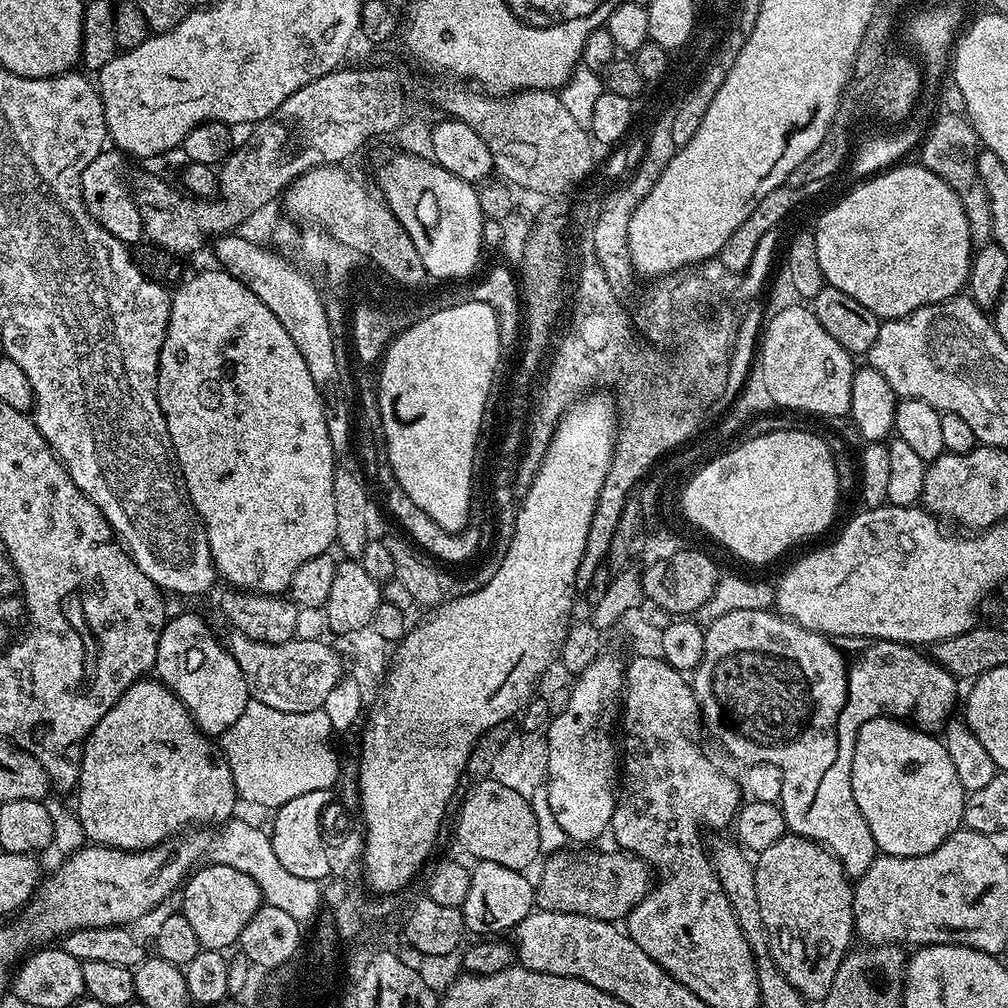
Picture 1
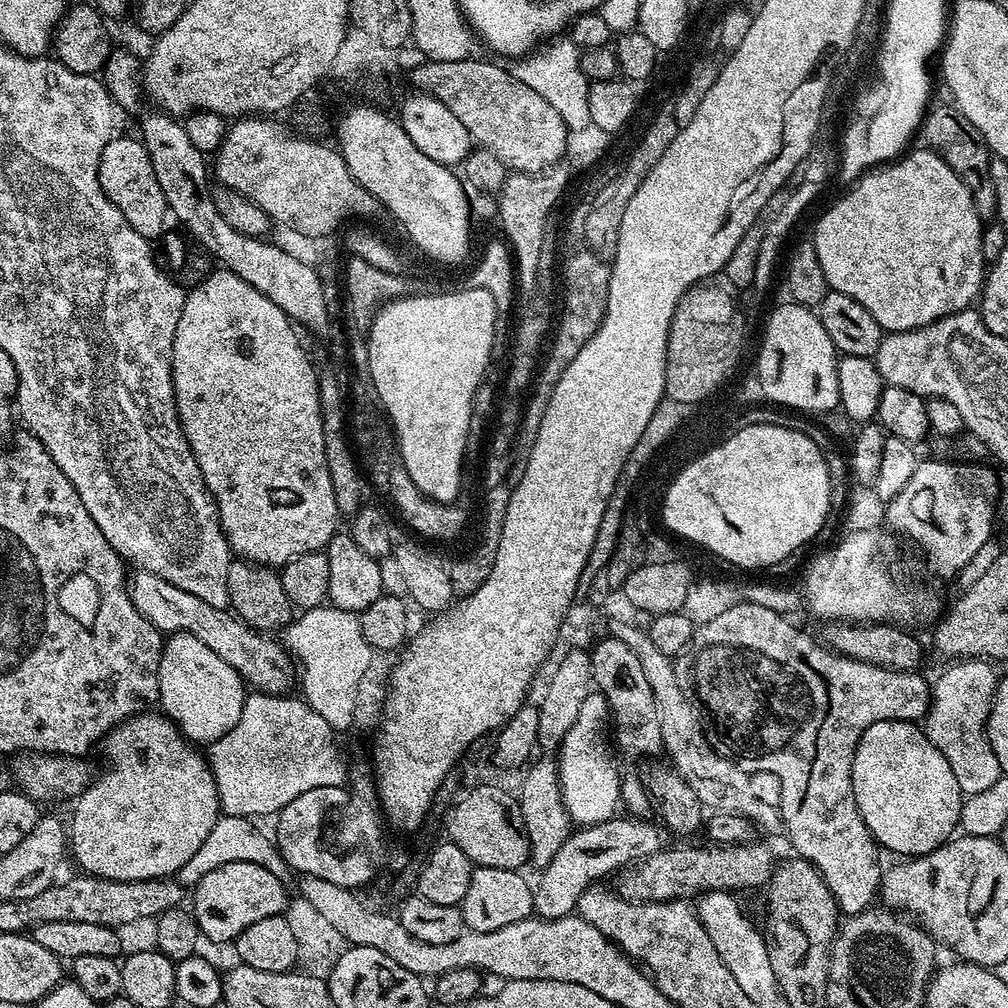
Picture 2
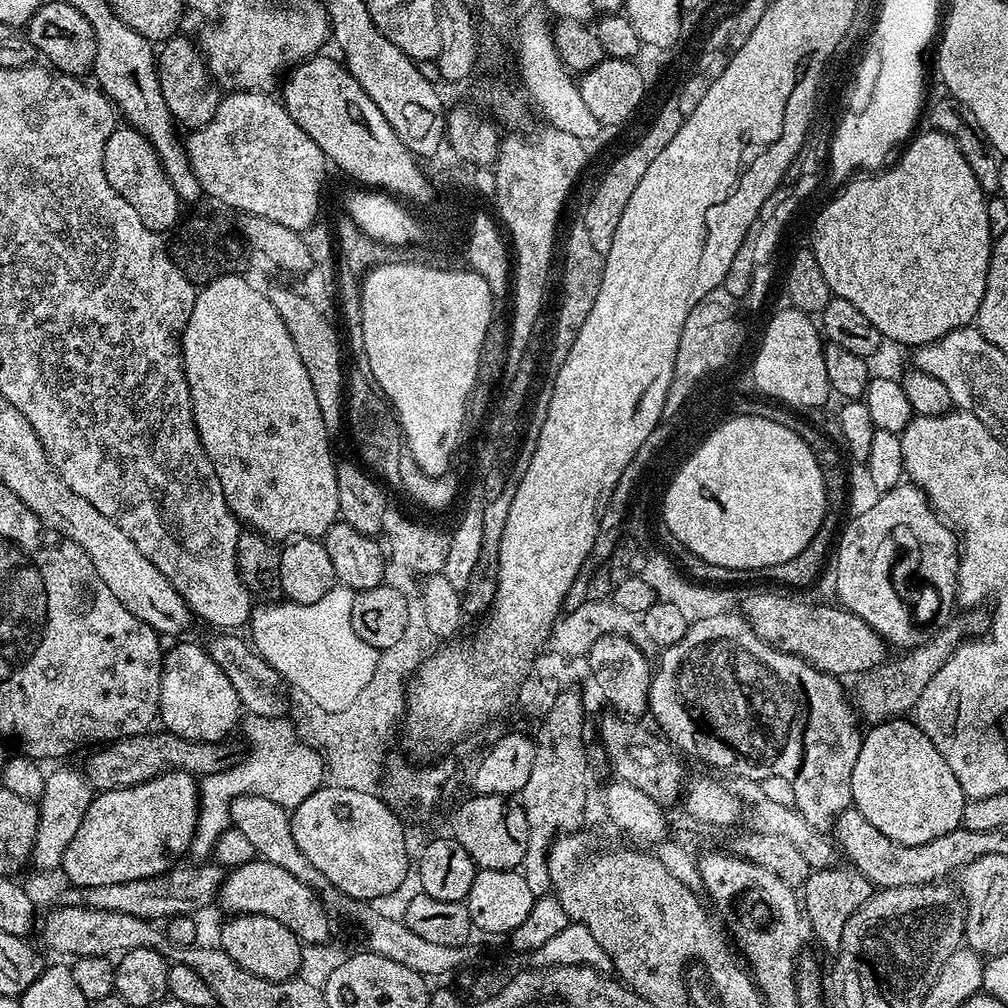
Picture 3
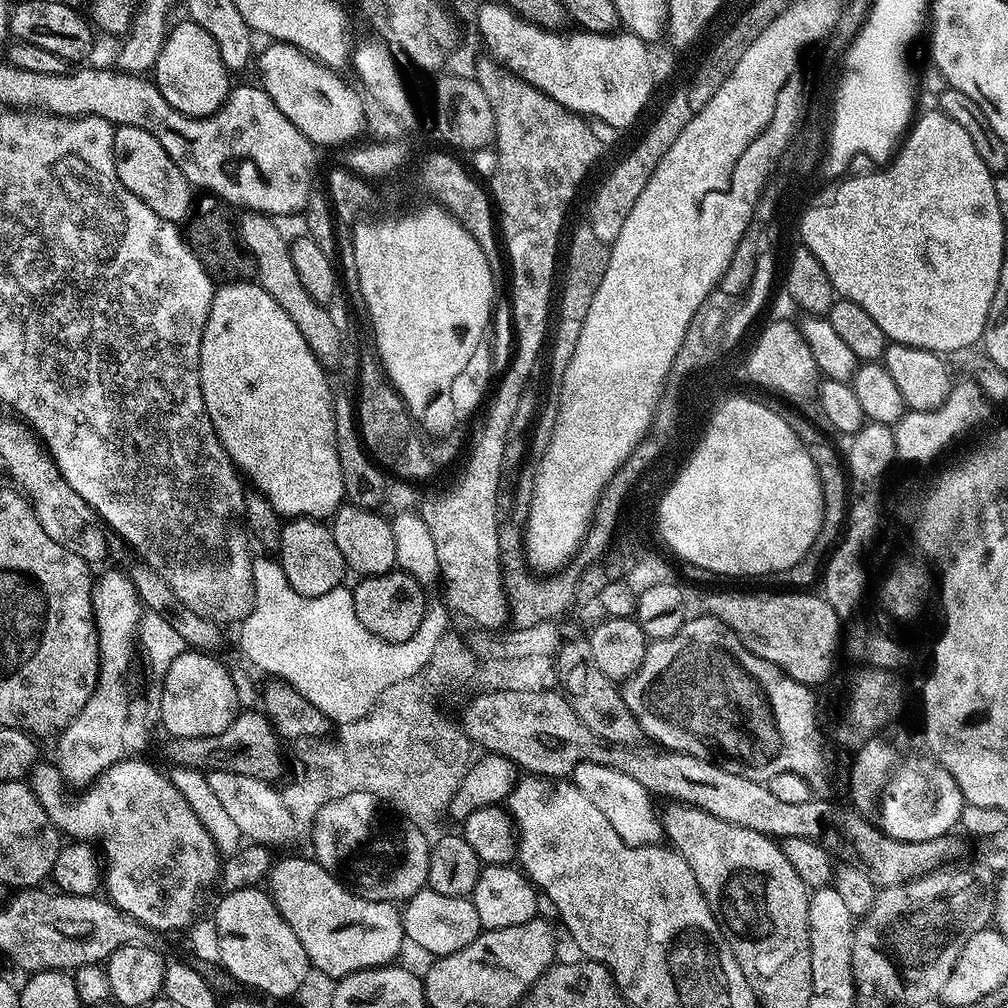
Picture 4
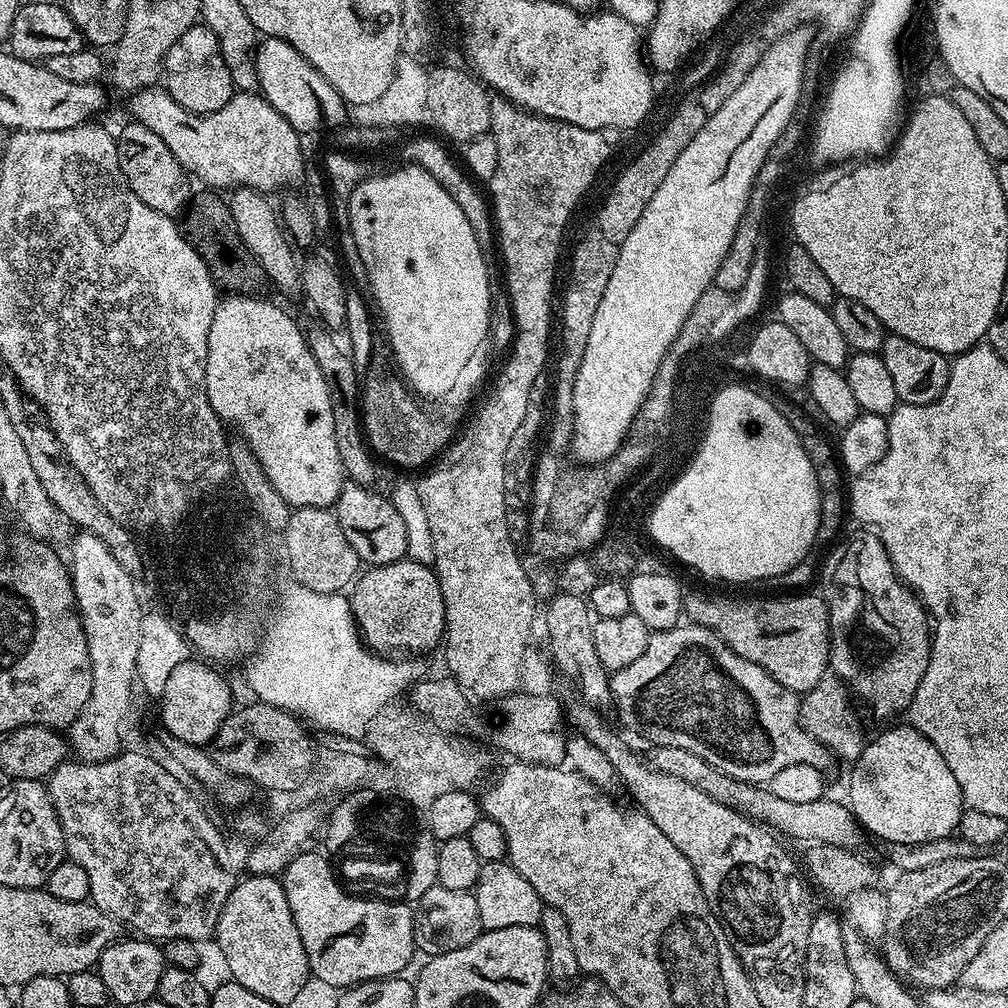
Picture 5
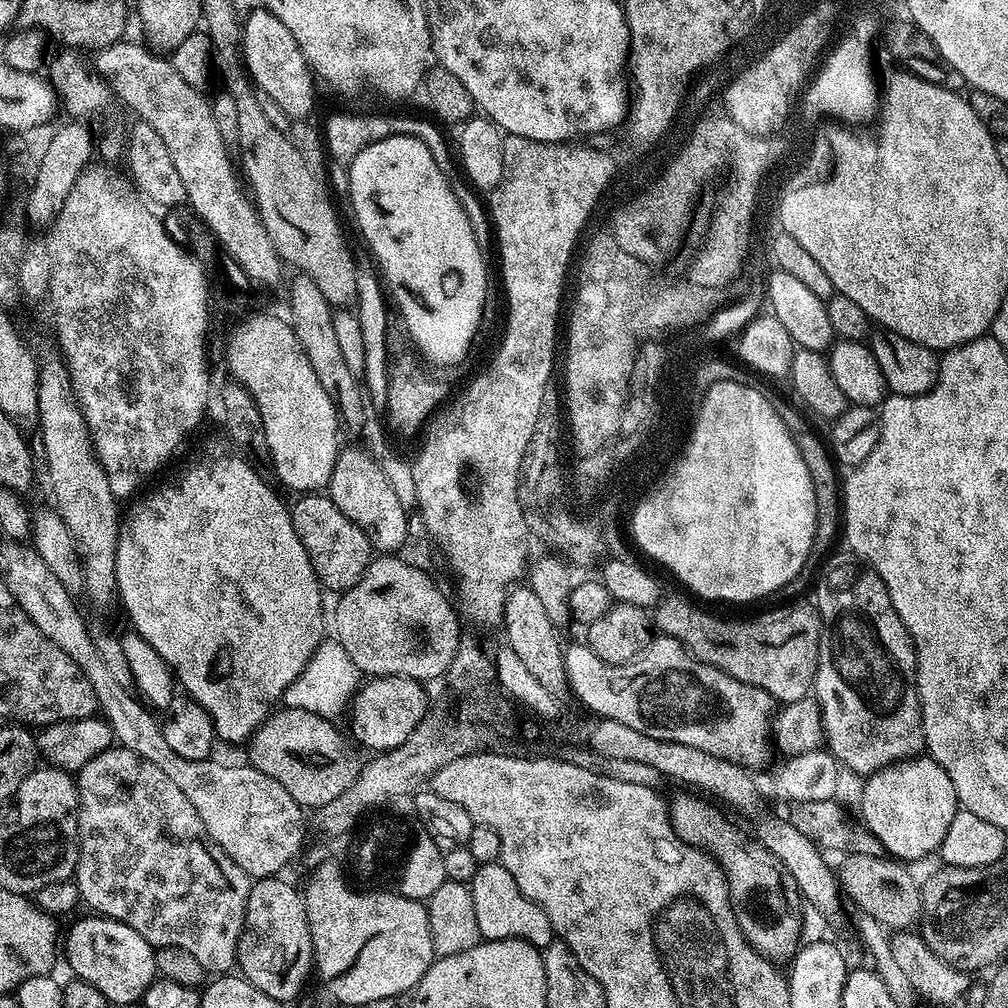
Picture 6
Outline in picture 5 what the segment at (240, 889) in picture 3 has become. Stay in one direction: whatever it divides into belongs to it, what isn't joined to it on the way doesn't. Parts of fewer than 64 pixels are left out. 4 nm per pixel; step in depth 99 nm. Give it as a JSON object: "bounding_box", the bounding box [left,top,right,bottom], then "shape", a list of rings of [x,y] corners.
{"bounding_box":[282,850,417,990],"shape":[[[319,850],[298,854],[298,858],[294,858],[283,872],[282,883],[286,902],[290,902],[290,914],[294,914],[294,926],[298,926],[302,946],[306,946],[311,975],[343,990],[353,984],[399,977],[403,973],[400,971],[411,962],[412,952],[417,951],[417,946],[414,942],[413,909],[407,903],[361,898],[345,892],[329,857],[324,857]]]}

